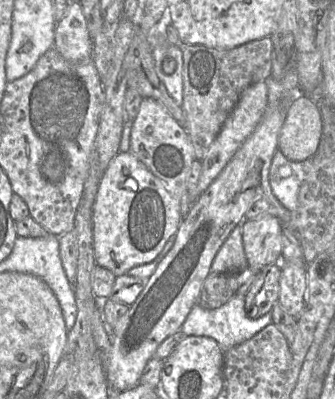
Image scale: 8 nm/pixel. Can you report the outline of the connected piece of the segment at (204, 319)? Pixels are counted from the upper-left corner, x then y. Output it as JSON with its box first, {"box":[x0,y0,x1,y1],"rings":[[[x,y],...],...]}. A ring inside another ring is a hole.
{"box":[181,294,273,352],"rings":[[[235,294],[224,305],[215,309],[206,309],[195,304],[185,319],[181,332],[184,336],[207,336],[219,344],[223,352],[250,339],[267,325],[273,323],[271,312],[262,317],[251,318],[245,311],[245,295]]]}

